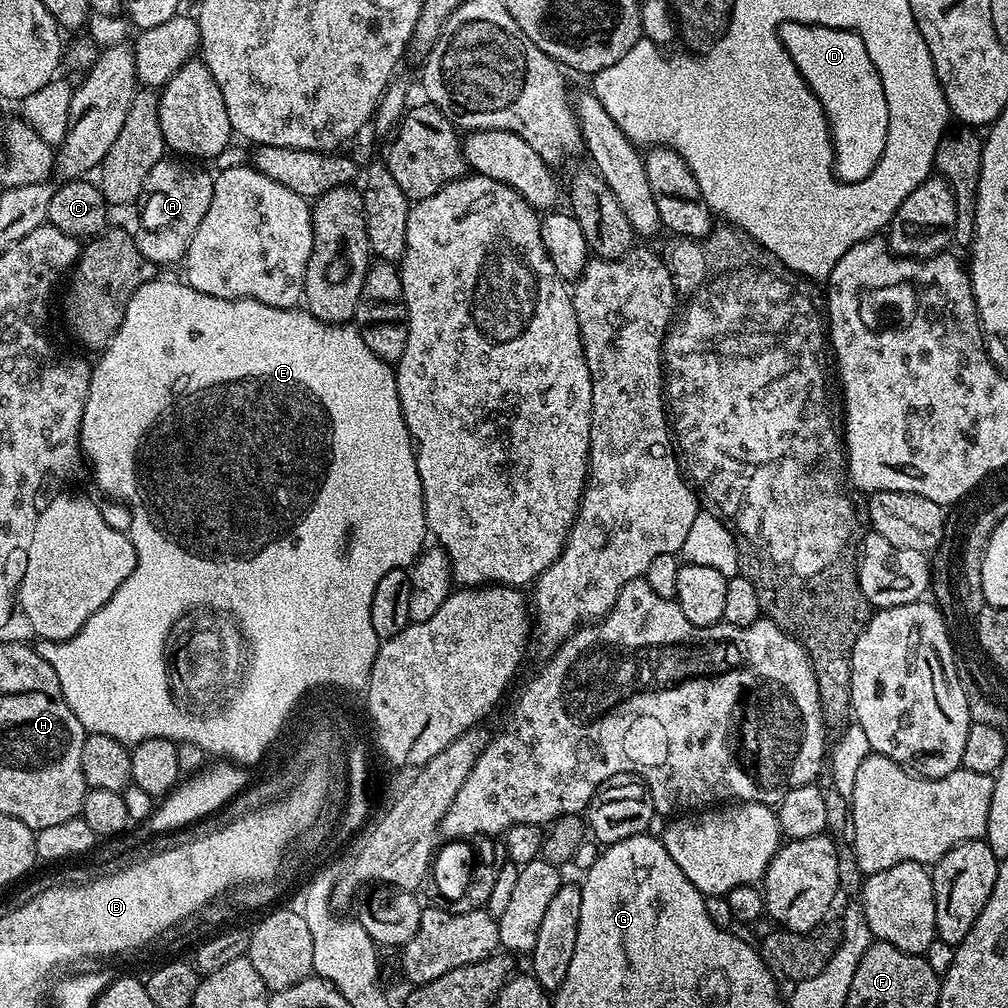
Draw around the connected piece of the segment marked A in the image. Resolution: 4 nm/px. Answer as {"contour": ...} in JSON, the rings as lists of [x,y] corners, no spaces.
{"contour":[[[180,158],[160,160],[144,183],[144,209],[140,212],[142,227],[138,233],[142,236],[145,254],[151,254],[157,266],[183,261],[202,218],[206,218],[206,210],[210,210],[210,198],[214,194],[213,173],[191,168],[188,164],[191,163]]]}

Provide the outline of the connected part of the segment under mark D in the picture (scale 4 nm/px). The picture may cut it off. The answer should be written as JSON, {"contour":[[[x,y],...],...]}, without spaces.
{"contour":[[[796,20],[781,24],[778,35],[794,66],[798,66],[808,88],[818,98],[824,117],[828,120],[836,179],[842,184],[853,184],[870,178],[885,150],[890,130],[890,110],[886,106],[886,90],[882,86],[882,78],[874,62],[870,62],[868,44],[862,42],[862,38],[851,28],[827,28],[821,24],[800,24]]]}

